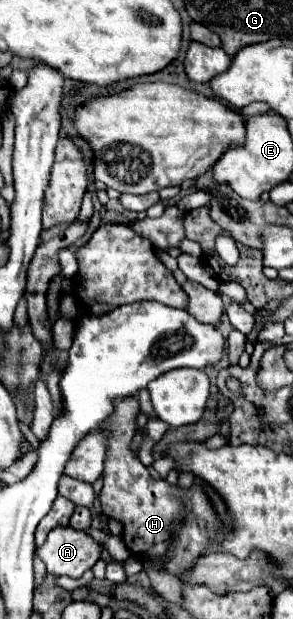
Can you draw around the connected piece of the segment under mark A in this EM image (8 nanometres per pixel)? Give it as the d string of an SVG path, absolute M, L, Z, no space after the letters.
M58 527L48 533L48 539L38 547L38 557L46 563L50 575L80 579L102 555L102 545L84 531L72 527Z

